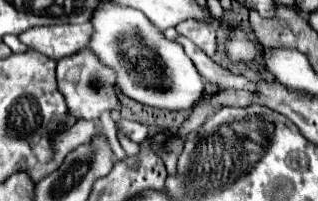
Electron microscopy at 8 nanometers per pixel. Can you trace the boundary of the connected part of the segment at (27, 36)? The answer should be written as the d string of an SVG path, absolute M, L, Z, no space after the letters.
M51 25L51 27L35 27L17 35L21 43L27 47L59 61L69 57L71 53L85 49L91 37L91 25Z

